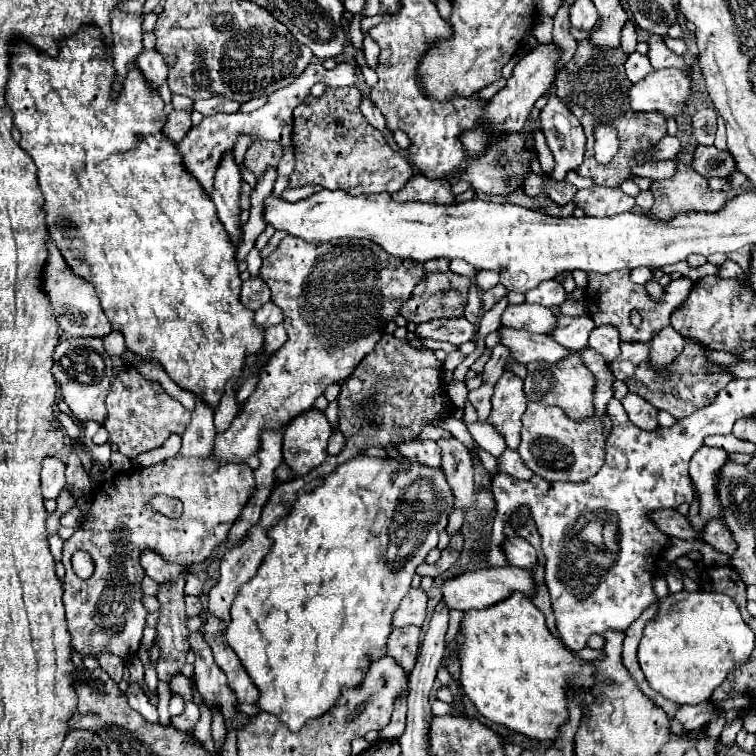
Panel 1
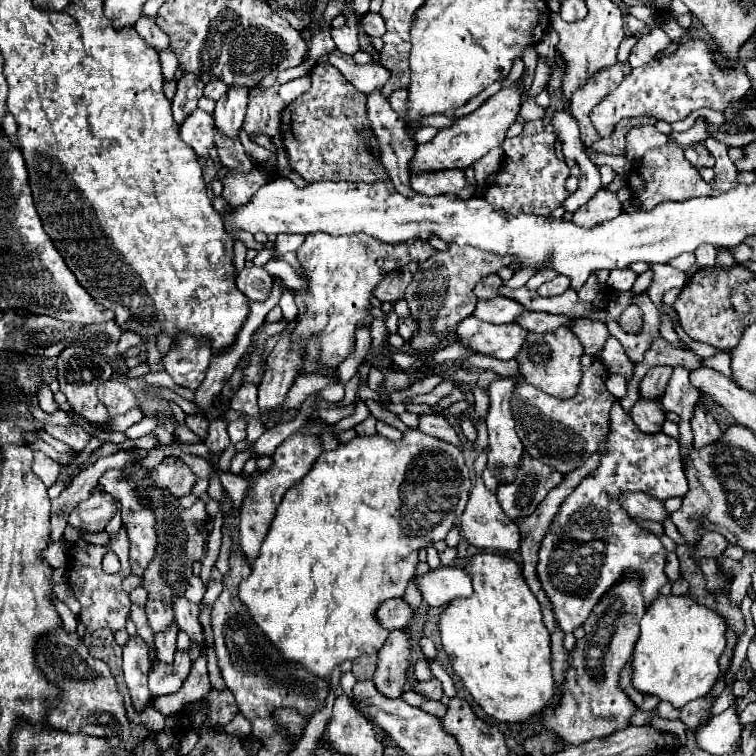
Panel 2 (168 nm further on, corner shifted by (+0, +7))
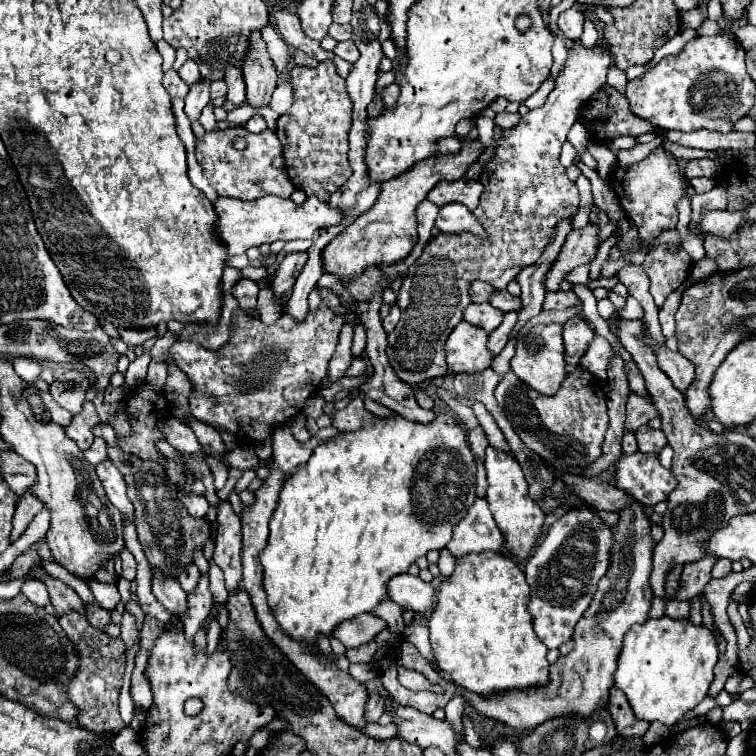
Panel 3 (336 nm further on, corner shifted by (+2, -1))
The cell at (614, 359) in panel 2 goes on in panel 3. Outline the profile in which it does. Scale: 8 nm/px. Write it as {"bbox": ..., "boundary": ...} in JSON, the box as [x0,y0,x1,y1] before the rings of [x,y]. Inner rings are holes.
{"bbox":[579,335,613,379],"boundary":[[[595,335],[595,339],[591,341],[585,357],[581,357],[579,365],[585,367],[589,373],[593,373],[595,377],[599,379],[605,379],[607,377],[607,365],[609,365],[609,359],[613,355],[613,349],[609,345],[609,341],[605,337],[599,337]]]}

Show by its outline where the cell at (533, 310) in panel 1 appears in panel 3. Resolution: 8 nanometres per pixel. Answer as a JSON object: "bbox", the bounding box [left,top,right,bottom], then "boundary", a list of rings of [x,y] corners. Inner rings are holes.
{"bbox":[463,303,503,333],"boundary":[[[471,303],[469,307],[463,309],[463,319],[485,329],[487,333],[491,333],[493,329],[497,329],[503,321],[503,311],[499,309],[493,309],[489,303]]]}

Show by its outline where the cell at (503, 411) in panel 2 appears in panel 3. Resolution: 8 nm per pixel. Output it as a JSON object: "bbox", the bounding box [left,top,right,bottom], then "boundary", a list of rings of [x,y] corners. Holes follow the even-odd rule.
{"bbox":[485,447,547,561],"boundary":[[[487,447],[485,469],[487,469],[487,481],[489,481],[487,503],[489,503],[489,509],[493,513],[497,527],[503,533],[503,539],[505,539],[501,553],[511,553],[513,557],[523,561],[531,555],[533,547],[537,545],[537,539],[541,535],[547,515],[539,507],[539,503],[529,497],[529,487],[527,487],[525,475],[523,475],[519,463],[511,455],[501,453],[495,447]]]}

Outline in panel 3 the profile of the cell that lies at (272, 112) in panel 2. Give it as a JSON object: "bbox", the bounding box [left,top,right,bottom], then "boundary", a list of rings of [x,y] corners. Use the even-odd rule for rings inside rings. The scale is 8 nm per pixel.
{"bbox":[243,33,277,107],"boundary":[[[253,33],[253,37],[249,37],[249,57],[245,57],[243,77],[251,107],[269,105],[271,93],[277,87],[277,71],[261,33]]]}

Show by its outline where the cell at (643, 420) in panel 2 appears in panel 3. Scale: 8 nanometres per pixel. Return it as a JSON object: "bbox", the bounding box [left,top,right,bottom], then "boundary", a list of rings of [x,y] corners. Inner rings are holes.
{"bbox":[635,425,667,453],"boundary":[[[643,425],[635,433],[635,437],[637,437],[637,445],[639,445],[641,453],[661,453],[661,449],[667,445],[661,429],[651,429],[647,425]]]}

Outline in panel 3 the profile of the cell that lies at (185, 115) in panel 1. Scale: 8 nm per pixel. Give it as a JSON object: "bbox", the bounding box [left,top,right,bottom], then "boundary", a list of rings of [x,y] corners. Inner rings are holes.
{"bbox":[179,59,199,85],"boundary":[[[187,59],[185,65],[179,69],[179,77],[187,83],[187,85],[193,85],[197,83],[199,79],[199,69],[197,69],[197,63],[193,59]]]}

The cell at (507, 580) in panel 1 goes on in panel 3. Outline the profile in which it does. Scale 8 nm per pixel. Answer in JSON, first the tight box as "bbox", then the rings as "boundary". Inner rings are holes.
{"bbox":[389,573,435,613],"boundary":[[[409,573],[397,575],[389,581],[389,599],[403,609],[411,609],[415,613],[427,613],[435,605],[435,589],[431,583],[425,583],[421,577],[413,577]]]}

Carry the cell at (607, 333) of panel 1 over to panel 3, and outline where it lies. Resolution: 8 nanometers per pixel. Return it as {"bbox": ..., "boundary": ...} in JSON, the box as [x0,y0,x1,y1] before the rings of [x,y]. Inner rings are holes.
{"bbox":[563,315,595,365],"boundary":[[[575,315],[563,325],[563,341],[565,341],[565,361],[567,365],[579,365],[585,349],[593,341],[595,331],[591,325],[581,317]]]}

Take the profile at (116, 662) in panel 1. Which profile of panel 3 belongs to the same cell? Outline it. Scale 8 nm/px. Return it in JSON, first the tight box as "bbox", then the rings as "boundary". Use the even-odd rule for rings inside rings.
{"bbox":[59,611,127,733],"boundary":[[[75,611],[63,615],[59,619],[59,623],[61,623],[65,635],[75,641],[77,657],[79,657],[79,669],[67,689],[69,701],[73,701],[73,705],[77,707],[75,725],[81,729],[93,731],[93,733],[121,731],[123,721],[119,715],[119,691],[121,691],[123,673],[125,673],[125,665],[127,665],[125,645],[121,643],[119,637],[113,639],[113,637],[105,635],[101,629],[93,629],[89,625],[89,621]]]}

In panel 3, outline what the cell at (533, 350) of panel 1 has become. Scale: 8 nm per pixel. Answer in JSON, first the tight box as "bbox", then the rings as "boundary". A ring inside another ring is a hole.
{"bbox":[445,321,493,373],"boundary":[[[461,321],[447,337],[445,361],[453,373],[477,373],[491,367],[493,355],[487,349],[489,333]]]}

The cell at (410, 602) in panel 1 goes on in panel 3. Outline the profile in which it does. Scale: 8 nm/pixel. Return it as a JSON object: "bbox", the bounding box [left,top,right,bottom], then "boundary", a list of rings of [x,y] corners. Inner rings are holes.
{"bbox":[333,613,387,647],"boundary":[[[361,613],[353,621],[343,621],[337,629],[333,629],[333,637],[339,639],[345,647],[359,647],[369,643],[383,629],[387,629],[387,623],[383,619]]]}

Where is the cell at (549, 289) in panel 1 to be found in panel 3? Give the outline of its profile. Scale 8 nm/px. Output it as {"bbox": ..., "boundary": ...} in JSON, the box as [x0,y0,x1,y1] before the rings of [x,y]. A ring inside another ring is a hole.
{"bbox":[543,291,581,311],"boundary":[[[557,291],[557,293],[545,295],[543,309],[545,311],[553,311],[553,309],[563,311],[563,309],[569,309],[569,307],[575,307],[575,305],[581,305],[581,299],[573,291]]]}

